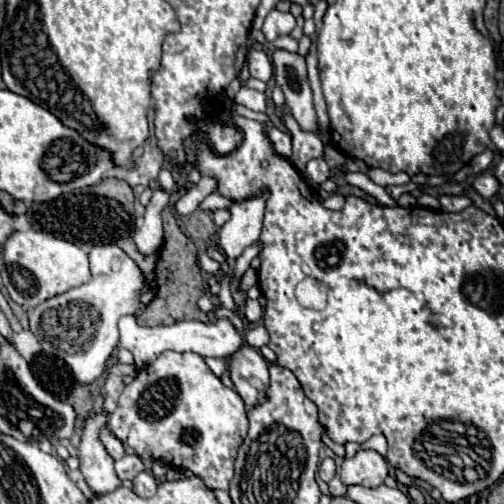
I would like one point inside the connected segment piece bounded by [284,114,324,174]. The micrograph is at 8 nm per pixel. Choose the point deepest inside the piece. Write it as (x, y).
(305, 146)

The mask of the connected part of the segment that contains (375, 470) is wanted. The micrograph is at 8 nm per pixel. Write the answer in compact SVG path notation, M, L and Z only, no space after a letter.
M358 450L352 458L344 458L342 462L342 482L348 484L364 484L368 488L376 488L388 476L390 466L384 456L376 450Z

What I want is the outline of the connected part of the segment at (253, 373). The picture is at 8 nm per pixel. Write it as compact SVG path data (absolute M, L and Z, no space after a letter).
M252 346L240 348L232 360L228 360L230 376L234 380L234 390L242 396L248 408L254 408L268 400L268 362Z

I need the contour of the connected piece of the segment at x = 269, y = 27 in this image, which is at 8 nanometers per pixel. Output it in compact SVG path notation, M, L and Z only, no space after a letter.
M272 10L262 26L262 32L266 34L268 42L274 42L278 36L286 36L294 30L296 20L290 12L280 12L280 10Z

